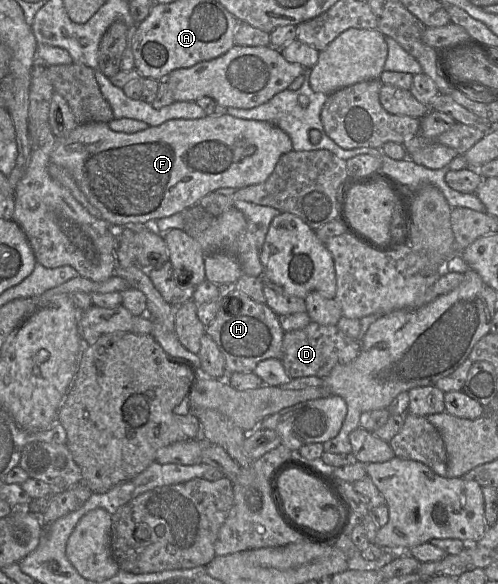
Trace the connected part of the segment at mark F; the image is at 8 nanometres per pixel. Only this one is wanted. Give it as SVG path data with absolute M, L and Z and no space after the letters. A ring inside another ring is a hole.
M226 113L220 116L207 115L198 119L172 119L159 126L149 126L147 129L136 133L115 132L106 123L79 124L66 137L56 140L50 160L52 164L56 164L69 172L89 202L101 212L101 219L107 222L112 228L123 228L143 227L150 220L157 220L182 213L188 207L198 204L201 198L219 188L240 189L249 185L262 183L273 172L279 158L291 150L293 150L291 139L280 128L265 121L241 119Z

